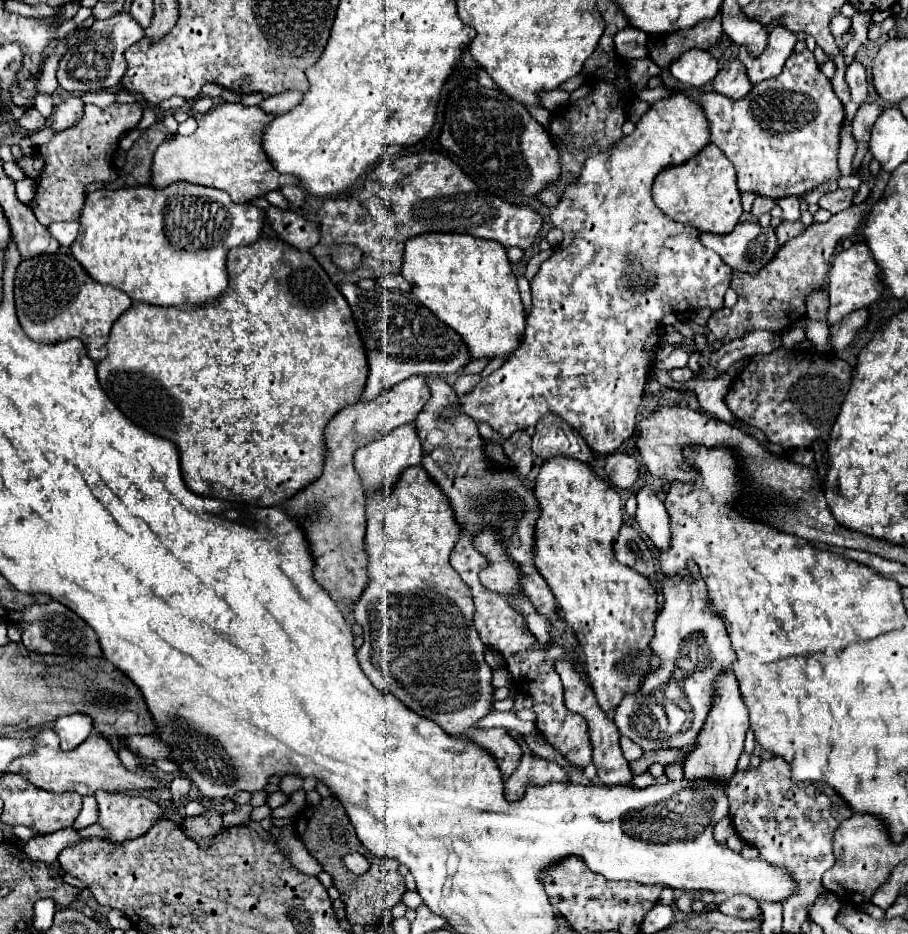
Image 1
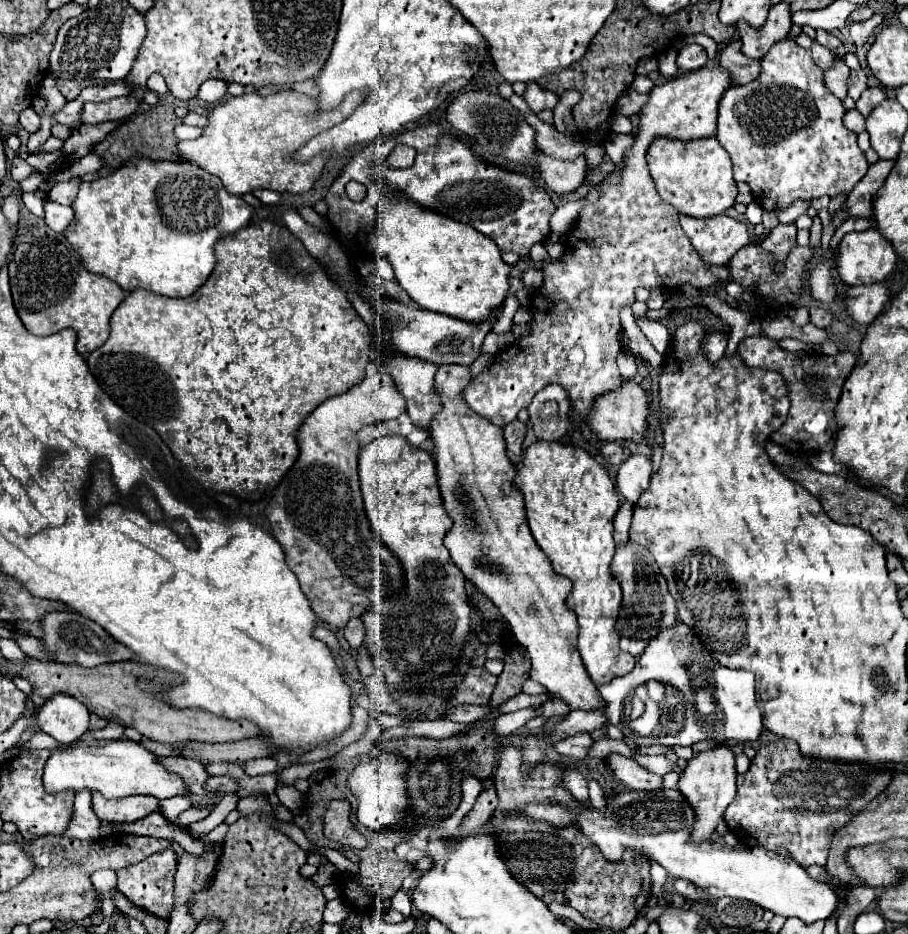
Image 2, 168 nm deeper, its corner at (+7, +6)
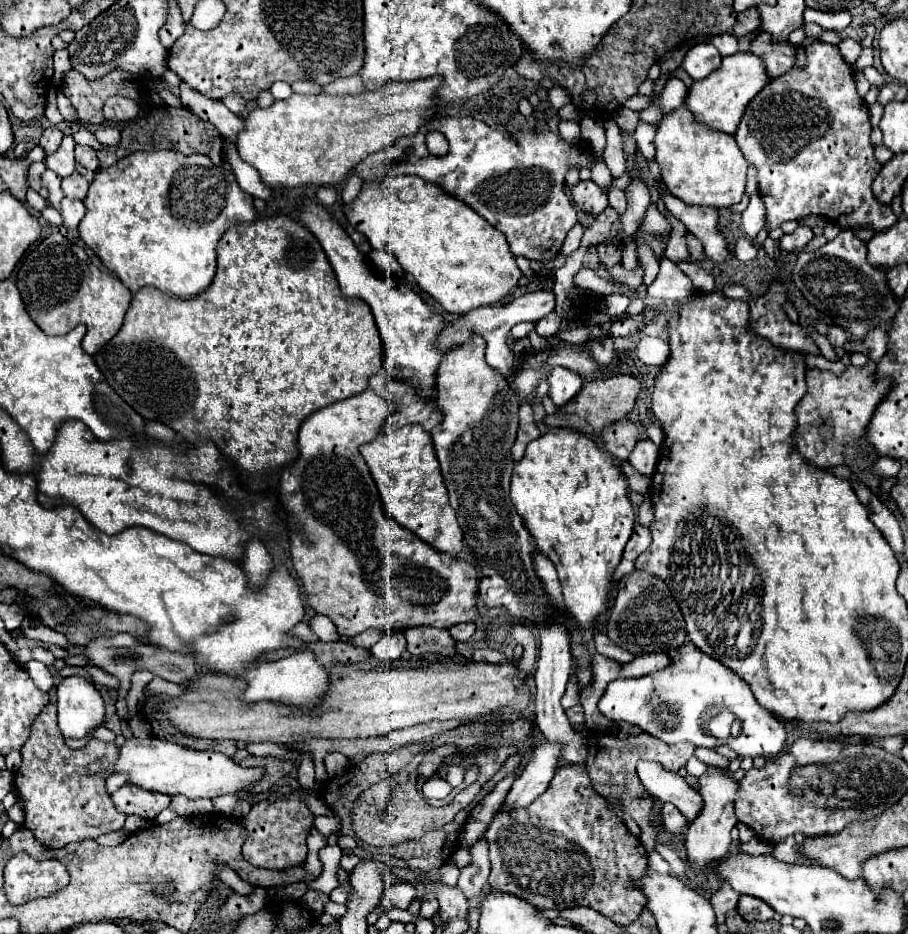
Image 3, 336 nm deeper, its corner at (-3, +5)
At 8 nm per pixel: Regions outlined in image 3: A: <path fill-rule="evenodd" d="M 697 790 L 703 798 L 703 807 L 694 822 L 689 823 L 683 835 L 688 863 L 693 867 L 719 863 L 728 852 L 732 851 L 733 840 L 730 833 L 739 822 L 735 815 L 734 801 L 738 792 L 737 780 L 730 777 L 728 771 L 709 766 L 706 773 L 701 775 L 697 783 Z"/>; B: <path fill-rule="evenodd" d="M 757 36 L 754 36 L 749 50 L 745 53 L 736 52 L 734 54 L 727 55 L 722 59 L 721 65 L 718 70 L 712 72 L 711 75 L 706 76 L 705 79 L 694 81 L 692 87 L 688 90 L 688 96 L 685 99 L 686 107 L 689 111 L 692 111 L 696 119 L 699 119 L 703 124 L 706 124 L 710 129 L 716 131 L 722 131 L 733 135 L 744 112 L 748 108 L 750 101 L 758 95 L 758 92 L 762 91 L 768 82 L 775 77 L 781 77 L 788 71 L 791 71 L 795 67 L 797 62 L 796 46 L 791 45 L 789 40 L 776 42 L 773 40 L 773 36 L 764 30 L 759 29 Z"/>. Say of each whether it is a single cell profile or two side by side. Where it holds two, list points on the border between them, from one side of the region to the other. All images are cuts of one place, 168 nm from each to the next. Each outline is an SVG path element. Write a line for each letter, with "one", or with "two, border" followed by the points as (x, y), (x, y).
A: one
B: two, border (748, 50), (755, 52), (760, 57), (765, 65), (767, 74), (771, 78)

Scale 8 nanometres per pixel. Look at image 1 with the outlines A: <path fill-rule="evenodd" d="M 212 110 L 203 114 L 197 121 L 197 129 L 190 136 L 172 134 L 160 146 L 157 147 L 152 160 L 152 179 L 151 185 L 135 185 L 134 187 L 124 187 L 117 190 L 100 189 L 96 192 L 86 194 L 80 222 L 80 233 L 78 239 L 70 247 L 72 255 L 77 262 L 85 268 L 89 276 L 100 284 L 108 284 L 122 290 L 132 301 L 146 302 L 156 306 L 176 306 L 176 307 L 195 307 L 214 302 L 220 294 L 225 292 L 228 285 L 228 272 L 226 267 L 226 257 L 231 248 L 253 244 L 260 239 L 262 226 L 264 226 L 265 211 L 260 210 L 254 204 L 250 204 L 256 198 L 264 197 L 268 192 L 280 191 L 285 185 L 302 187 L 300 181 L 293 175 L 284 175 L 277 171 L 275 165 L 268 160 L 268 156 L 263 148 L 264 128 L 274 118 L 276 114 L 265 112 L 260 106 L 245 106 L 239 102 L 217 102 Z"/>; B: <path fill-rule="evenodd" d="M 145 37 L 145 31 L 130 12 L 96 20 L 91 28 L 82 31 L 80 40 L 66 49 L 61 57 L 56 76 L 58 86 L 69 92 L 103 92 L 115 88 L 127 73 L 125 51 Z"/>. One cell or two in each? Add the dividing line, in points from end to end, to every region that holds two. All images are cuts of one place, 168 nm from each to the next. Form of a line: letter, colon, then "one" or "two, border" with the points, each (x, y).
A: two, border (151, 185), (162, 188), (174, 181), (184, 180), (222, 189), (234, 201), (249, 203)
B: one

